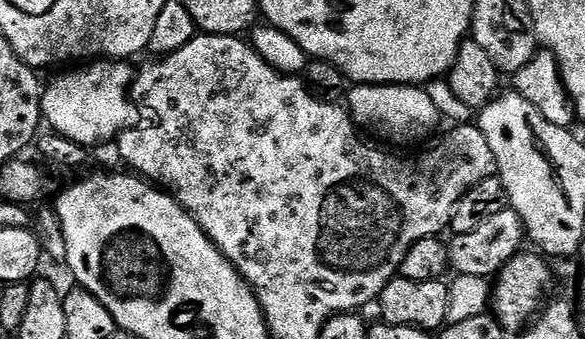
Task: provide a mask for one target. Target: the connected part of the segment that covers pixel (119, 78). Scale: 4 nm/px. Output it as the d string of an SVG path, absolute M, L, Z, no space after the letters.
M89 61L78 66L78 71L59 76L44 88L41 96L44 122L48 126L50 123L56 134L90 149L96 149L100 143L112 144L137 119L137 108L131 98L135 71L129 66L125 61Z

